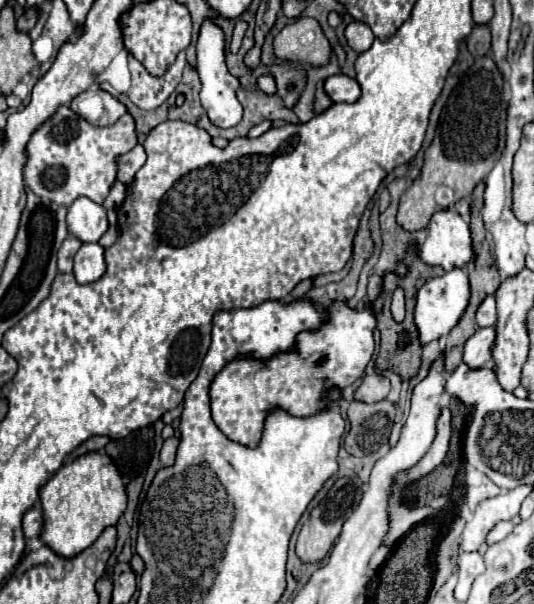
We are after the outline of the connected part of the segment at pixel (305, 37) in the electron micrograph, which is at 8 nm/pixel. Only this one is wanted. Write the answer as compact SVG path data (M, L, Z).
M299 17L275 35L275 57L281 61L323 67L329 63L329 55L331 45L323 35L319 21L311 17Z

